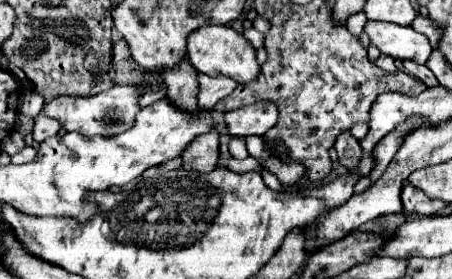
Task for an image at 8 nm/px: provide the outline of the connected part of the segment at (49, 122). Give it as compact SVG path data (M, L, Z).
M39 114L35 118L35 126L33 126L33 138L35 142L43 142L49 136L55 136L59 132L59 122L55 122L53 118L47 118L45 114Z

